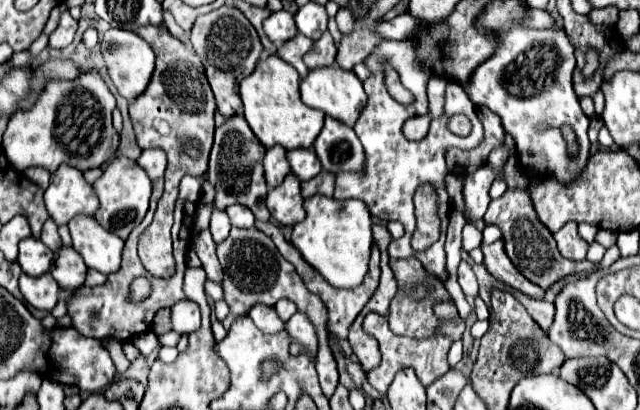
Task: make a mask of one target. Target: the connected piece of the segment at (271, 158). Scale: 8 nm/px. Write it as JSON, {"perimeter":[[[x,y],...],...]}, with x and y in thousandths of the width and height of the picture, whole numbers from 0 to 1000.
{"perimeter":[[[430,354],[423,363],[417,363],[414,383],[411,383],[411,412],[414,412],[414,437],[420,456],[433,456],[439,451],[439,441],[452,427],[452,398],[445,383],[445,363],[439,354]]]}

